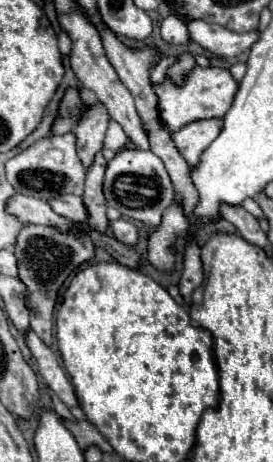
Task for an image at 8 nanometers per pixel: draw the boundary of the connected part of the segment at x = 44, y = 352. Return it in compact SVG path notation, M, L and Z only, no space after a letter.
M27 330L27 334L25 334L25 344L27 344L27 348L31 350L33 358L37 360L39 374L45 378L45 382L49 384L49 388L61 398L61 402L67 404L69 408L79 406L79 402L77 402L77 398L75 398L75 390L73 390L67 374L65 374L63 368L59 366L53 350L51 350L47 344L43 344L33 330Z

